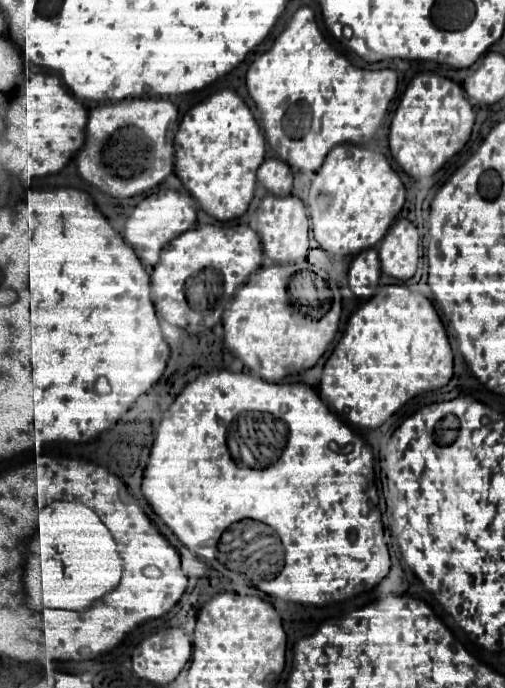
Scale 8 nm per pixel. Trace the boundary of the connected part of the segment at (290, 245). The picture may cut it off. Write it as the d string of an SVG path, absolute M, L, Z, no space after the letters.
M267 195L257 209L257 233L263 243L263 253L277 263L295 263L299 257L307 255L309 243L309 219L305 205L295 195Z

